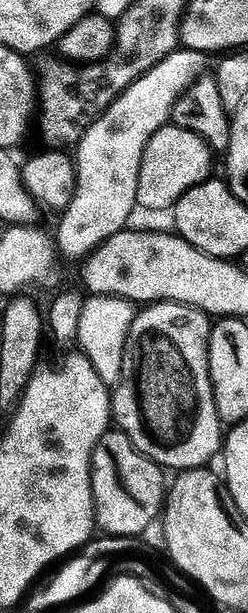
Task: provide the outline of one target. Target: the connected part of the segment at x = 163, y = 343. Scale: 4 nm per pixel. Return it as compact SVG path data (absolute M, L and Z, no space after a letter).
M158 301L156 305L146 305L138 312L125 344L123 371L111 393L112 420L144 457L150 457L166 471L204 469L213 463L209 461L216 457L218 460L223 449L223 426L215 407L215 391L211 387L207 363L207 347L212 330L209 314L195 307Z

